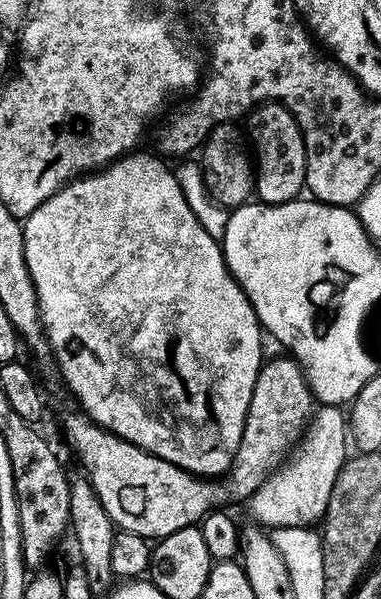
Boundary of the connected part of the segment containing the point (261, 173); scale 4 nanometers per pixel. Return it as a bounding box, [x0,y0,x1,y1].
[244,103,306,203]

